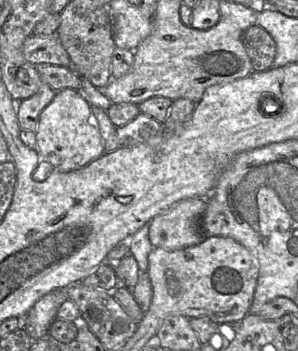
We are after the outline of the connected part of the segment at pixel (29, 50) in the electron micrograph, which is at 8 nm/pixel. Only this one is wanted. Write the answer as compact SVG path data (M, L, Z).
M56 34L31 35L24 42L23 54L33 65L49 63L71 67L70 57Z

